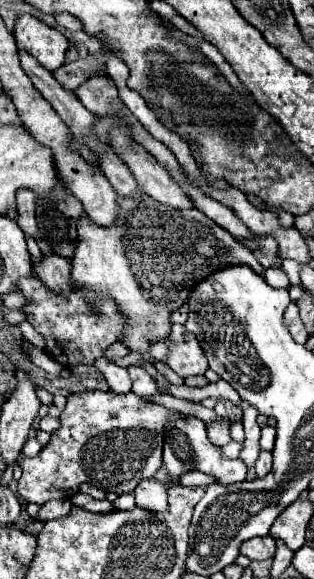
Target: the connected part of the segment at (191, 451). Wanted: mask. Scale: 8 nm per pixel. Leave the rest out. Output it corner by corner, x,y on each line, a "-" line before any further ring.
183,416
179,420
173,420
165,426
165,448
163,448
163,466
167,470
167,474
177,480
183,474
191,472
191,470
199,470
205,474
211,474
217,478
219,484
233,484
233,482
241,482
247,478
249,468
245,466
245,462
237,460
227,460
221,456
221,450
217,446
213,446
207,438
205,432
205,422
197,420
195,416

